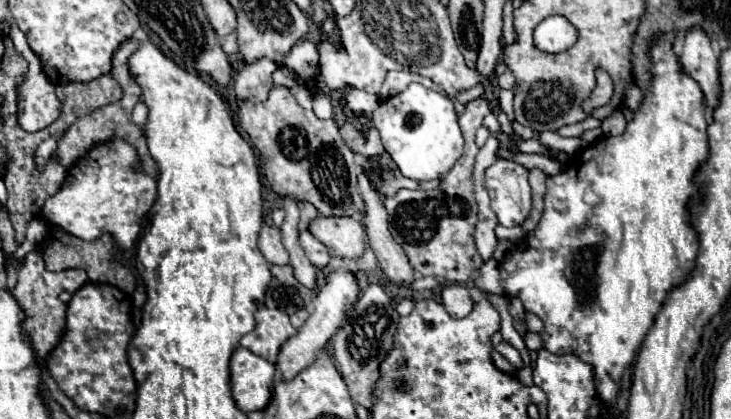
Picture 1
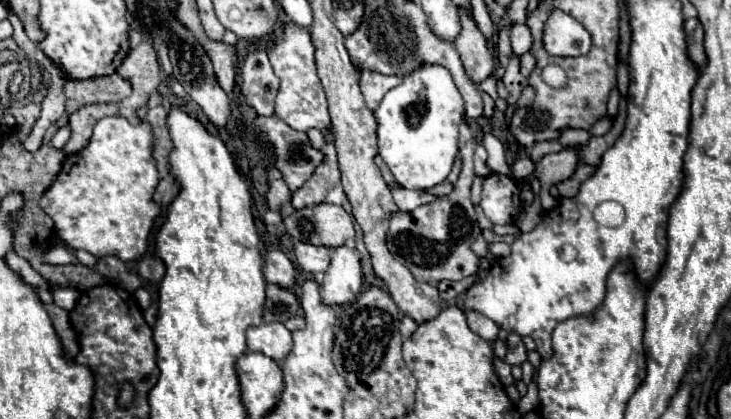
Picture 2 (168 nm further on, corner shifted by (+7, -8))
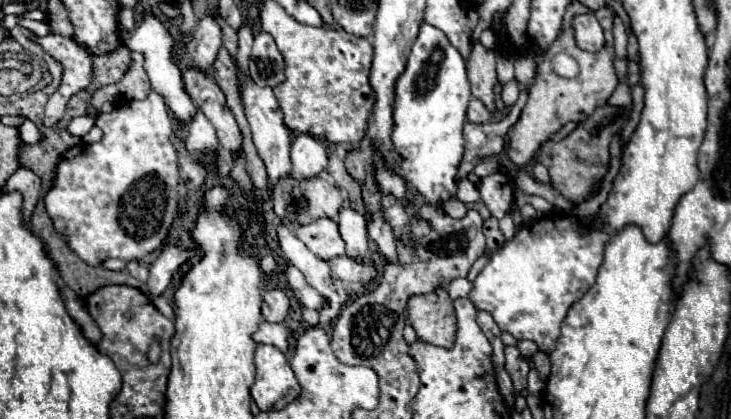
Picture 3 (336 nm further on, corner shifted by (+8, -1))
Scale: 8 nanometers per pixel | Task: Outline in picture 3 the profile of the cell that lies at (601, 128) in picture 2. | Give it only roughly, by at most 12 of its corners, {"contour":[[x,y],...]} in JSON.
{"contour":[[619,83],[608,103],[630,108],[631,87]]}

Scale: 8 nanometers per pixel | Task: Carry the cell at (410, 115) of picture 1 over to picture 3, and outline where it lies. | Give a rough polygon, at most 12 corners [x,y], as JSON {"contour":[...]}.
{"contour":[[421,24],[397,80],[403,176],[439,204],[457,192],[471,92],[443,30]]}

